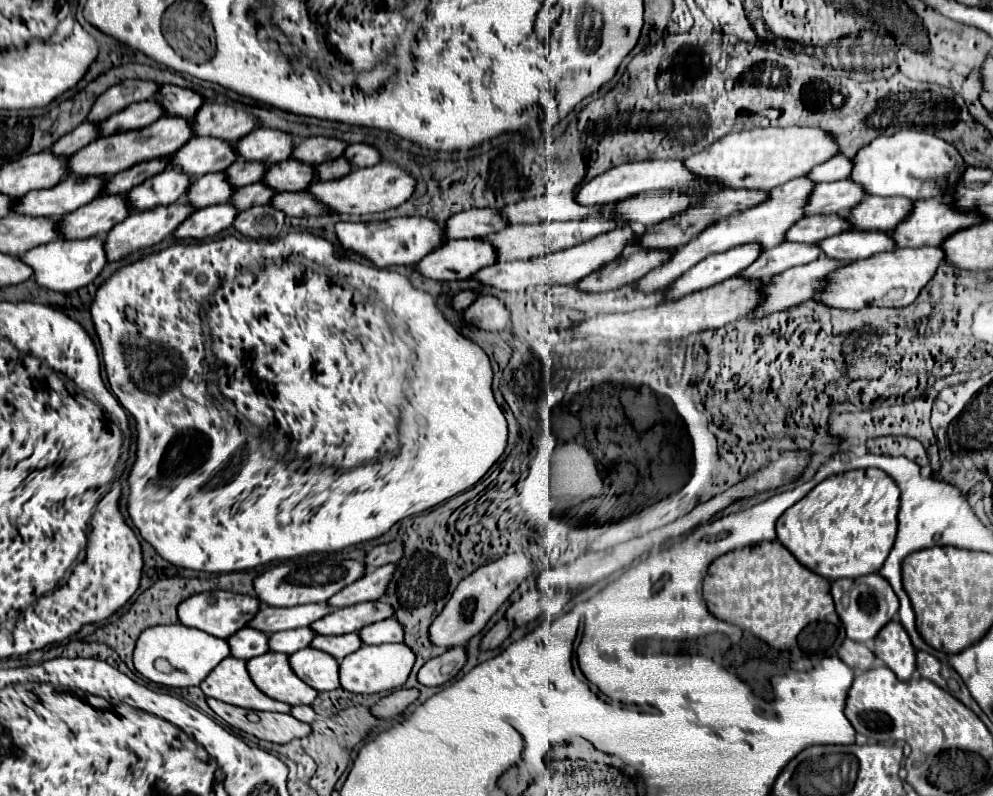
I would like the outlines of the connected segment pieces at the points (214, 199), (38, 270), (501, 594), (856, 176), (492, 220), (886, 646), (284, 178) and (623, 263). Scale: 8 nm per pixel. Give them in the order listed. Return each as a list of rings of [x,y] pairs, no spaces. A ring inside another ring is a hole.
[[[224,172],[192,178],[188,186],[188,204],[196,210],[216,204],[228,204],[228,196],[232,196],[234,188],[224,184]]]
[[[102,238],[88,240],[52,240],[28,250],[20,260],[32,268],[32,278],[38,286],[54,292],[72,292],[90,284],[106,264]]]
[[[508,554],[502,556],[482,568],[478,568],[474,574],[464,578],[452,598],[446,602],[444,610],[436,616],[436,620],[428,628],[428,638],[434,646],[454,648],[466,644],[474,634],[478,634],[490,616],[506,602],[506,598],[518,588],[518,584],[532,572],[532,560],[526,554]]]
[[[896,132],[892,136],[878,136],[868,146],[860,148],[852,158],[850,180],[860,184],[872,196],[904,196],[910,200],[932,198],[940,194],[940,186],[948,186],[960,178],[966,164],[956,148],[934,134],[926,132]]]
[[[472,208],[466,212],[458,212],[450,216],[444,226],[446,240],[460,240],[460,238],[480,238],[488,232],[498,232],[504,226],[502,218],[492,208]]]
[[[890,620],[874,638],[874,654],[900,680],[910,680],[916,670],[916,650],[898,620]]]
[[[284,160],[280,164],[268,166],[262,180],[274,192],[302,192],[312,180],[312,166],[300,164],[296,160]]]
[[[626,248],[622,256],[604,264],[584,280],[578,280],[574,286],[582,292],[598,292],[598,290],[614,290],[634,282],[644,272],[650,272],[664,260],[668,260],[672,250],[644,250],[644,248]]]

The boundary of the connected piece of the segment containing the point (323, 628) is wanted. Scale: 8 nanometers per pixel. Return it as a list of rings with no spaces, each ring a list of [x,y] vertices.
[[[362,602],[346,608],[338,608],[330,614],[326,614],[322,620],[316,620],[310,628],[318,634],[348,634],[348,632],[360,632],[360,628],[392,618],[392,608],[384,602]]]

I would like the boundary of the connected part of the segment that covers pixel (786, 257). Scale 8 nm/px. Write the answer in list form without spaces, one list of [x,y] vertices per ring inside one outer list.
[[[780,244],[772,250],[762,252],[756,262],[738,276],[744,280],[768,280],[792,266],[808,264],[820,256],[822,252],[816,244]]]

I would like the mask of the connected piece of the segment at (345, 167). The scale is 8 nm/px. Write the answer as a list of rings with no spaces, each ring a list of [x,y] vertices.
[[[342,156],[336,158],[336,160],[328,160],[328,162],[322,162],[318,166],[314,166],[314,172],[316,172],[316,178],[318,180],[334,180],[334,178],[342,178],[350,172],[350,164],[348,160],[344,160]]]

